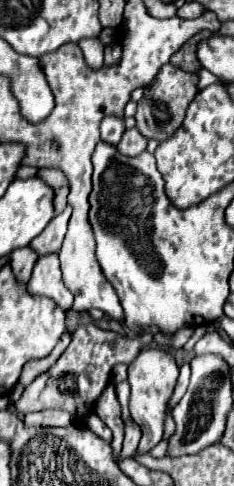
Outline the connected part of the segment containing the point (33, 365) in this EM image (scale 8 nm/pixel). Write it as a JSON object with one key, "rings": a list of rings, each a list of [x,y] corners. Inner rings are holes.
{"rings":[[[65,332],[63,336],[61,336],[61,340],[59,340],[59,344],[55,346],[55,350],[49,354],[49,356],[45,356],[45,358],[41,358],[41,360],[29,360],[25,366],[23,366],[23,370],[21,370],[21,376],[19,376],[19,384],[21,386],[29,386],[41,372],[45,372],[51,364],[55,364],[55,360],[65,352],[65,348],[69,346],[69,342],[71,342],[71,334],[69,332]]]}

